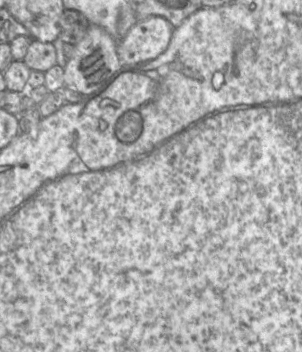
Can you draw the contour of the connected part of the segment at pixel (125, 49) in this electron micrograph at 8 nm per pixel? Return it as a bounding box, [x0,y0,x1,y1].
[117,16,173,67]

